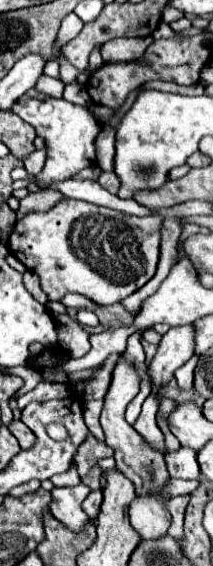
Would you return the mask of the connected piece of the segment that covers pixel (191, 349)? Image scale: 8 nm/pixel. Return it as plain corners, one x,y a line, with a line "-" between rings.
179,325
171,327
161,343
159,351
153,357
153,363
149,365
149,379
153,385
153,391
157,393
161,385
165,385
177,367
185,365
195,355
195,325

